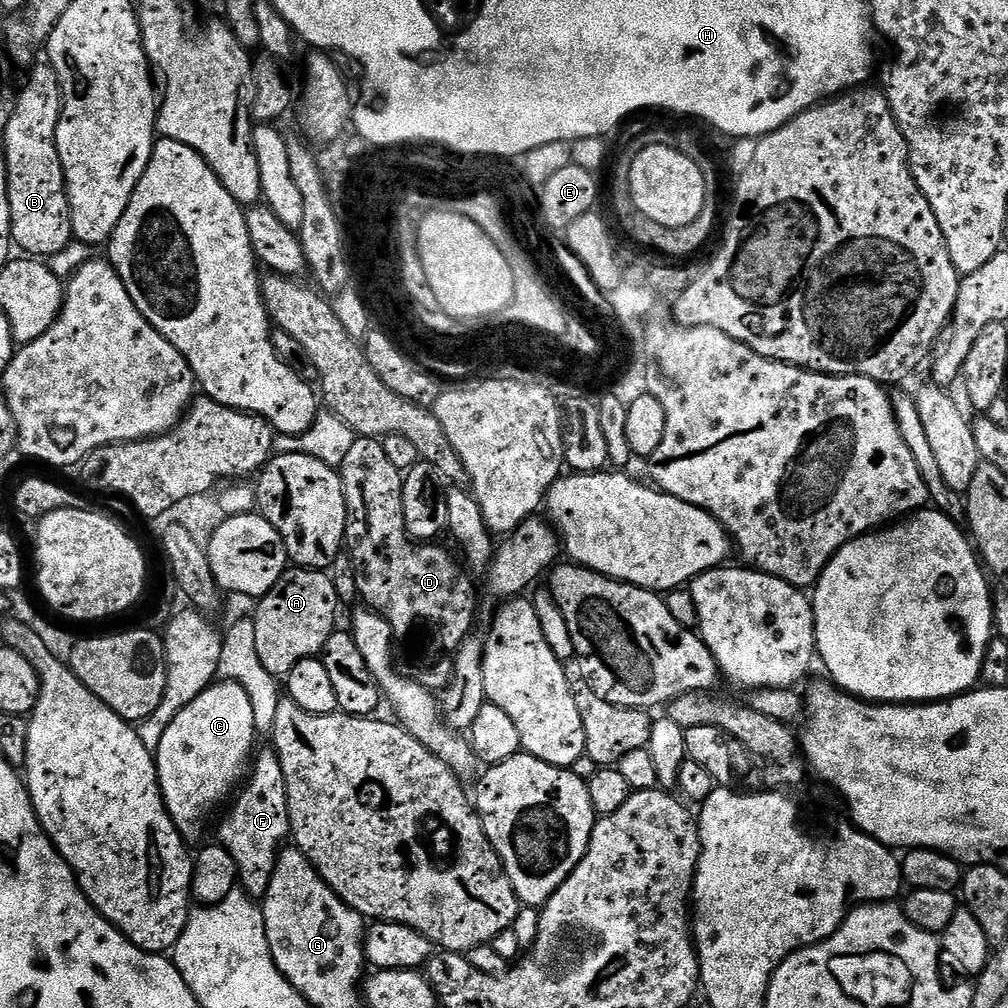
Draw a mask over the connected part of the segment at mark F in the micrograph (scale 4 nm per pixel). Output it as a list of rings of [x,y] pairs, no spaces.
[[[267,751],[260,757],[255,757],[257,760],[252,768],[252,777],[249,778],[244,793],[231,801],[232,809],[225,814],[218,836],[218,843],[234,860],[239,887],[253,898],[263,897],[270,874],[276,865],[276,857],[285,843],[283,840],[287,841],[290,836],[288,795],[280,760],[275,751]]]

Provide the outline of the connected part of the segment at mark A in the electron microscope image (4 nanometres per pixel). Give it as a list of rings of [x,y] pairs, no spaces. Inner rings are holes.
[[[293,567],[265,596],[259,597],[257,604],[260,605],[254,613],[254,642],[258,645],[258,659],[271,676],[287,678],[298,662],[323,653],[338,613],[335,584],[327,571]]]

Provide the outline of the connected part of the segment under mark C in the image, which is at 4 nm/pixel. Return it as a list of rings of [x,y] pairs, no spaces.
[[[220,680],[209,684],[206,690],[202,690],[202,694],[198,694],[198,698],[194,698],[194,702],[187,704],[173,718],[170,726],[166,726],[154,754],[156,773],[166,810],[185,841],[193,842],[192,840],[198,839],[204,832],[208,815],[224,799],[227,801],[233,795],[232,787],[236,784],[236,775],[239,774],[244,759],[253,755],[252,743],[256,739],[258,733],[254,722],[254,706],[250,706],[246,690],[242,690],[242,686],[238,686],[233,680]]]

